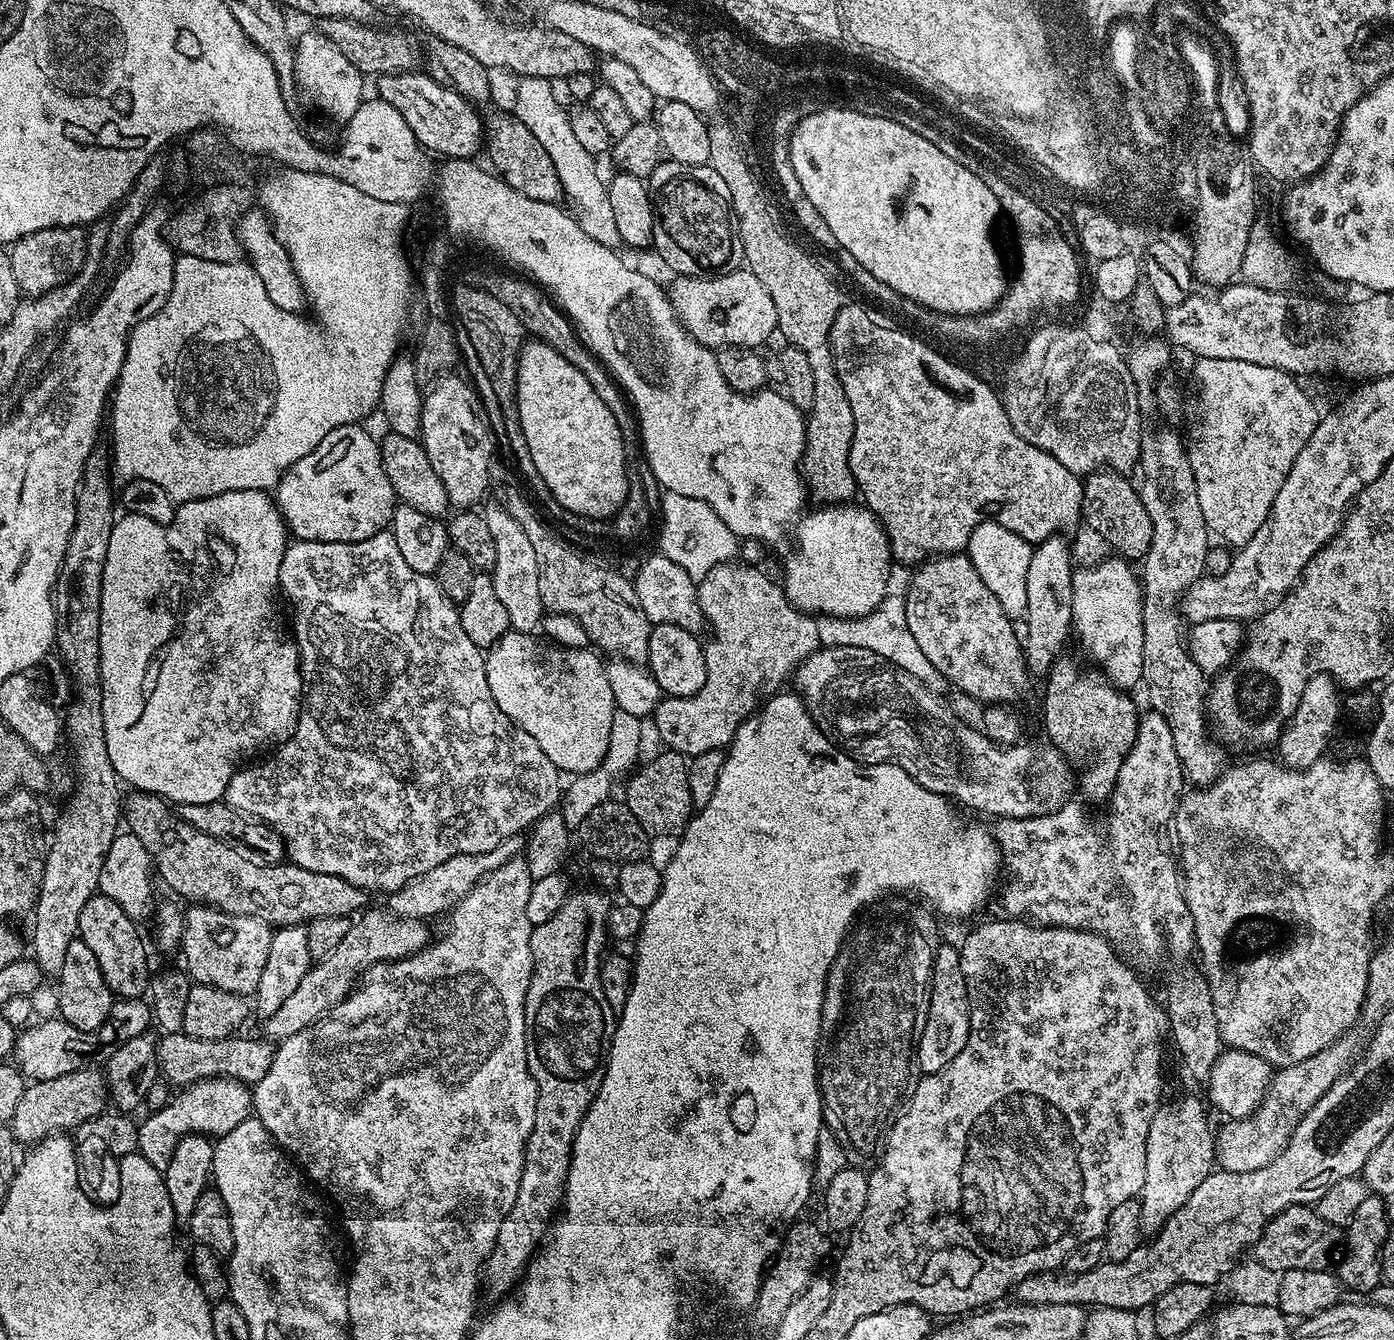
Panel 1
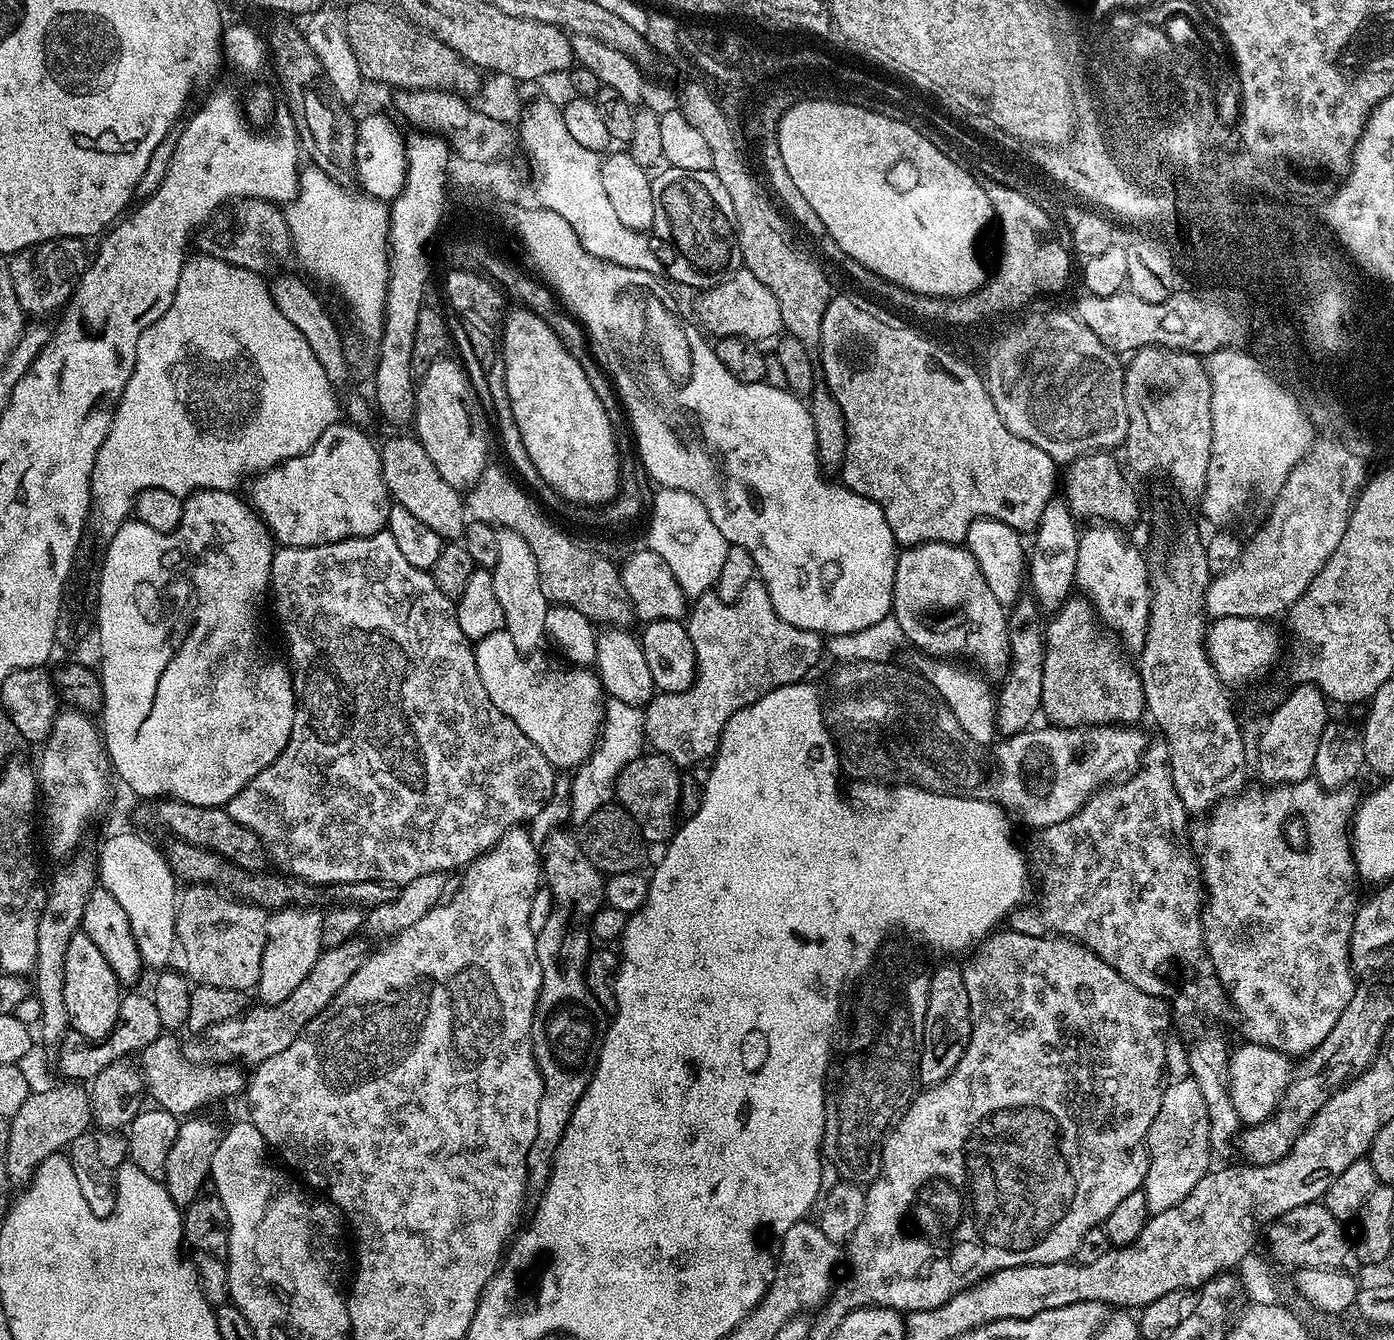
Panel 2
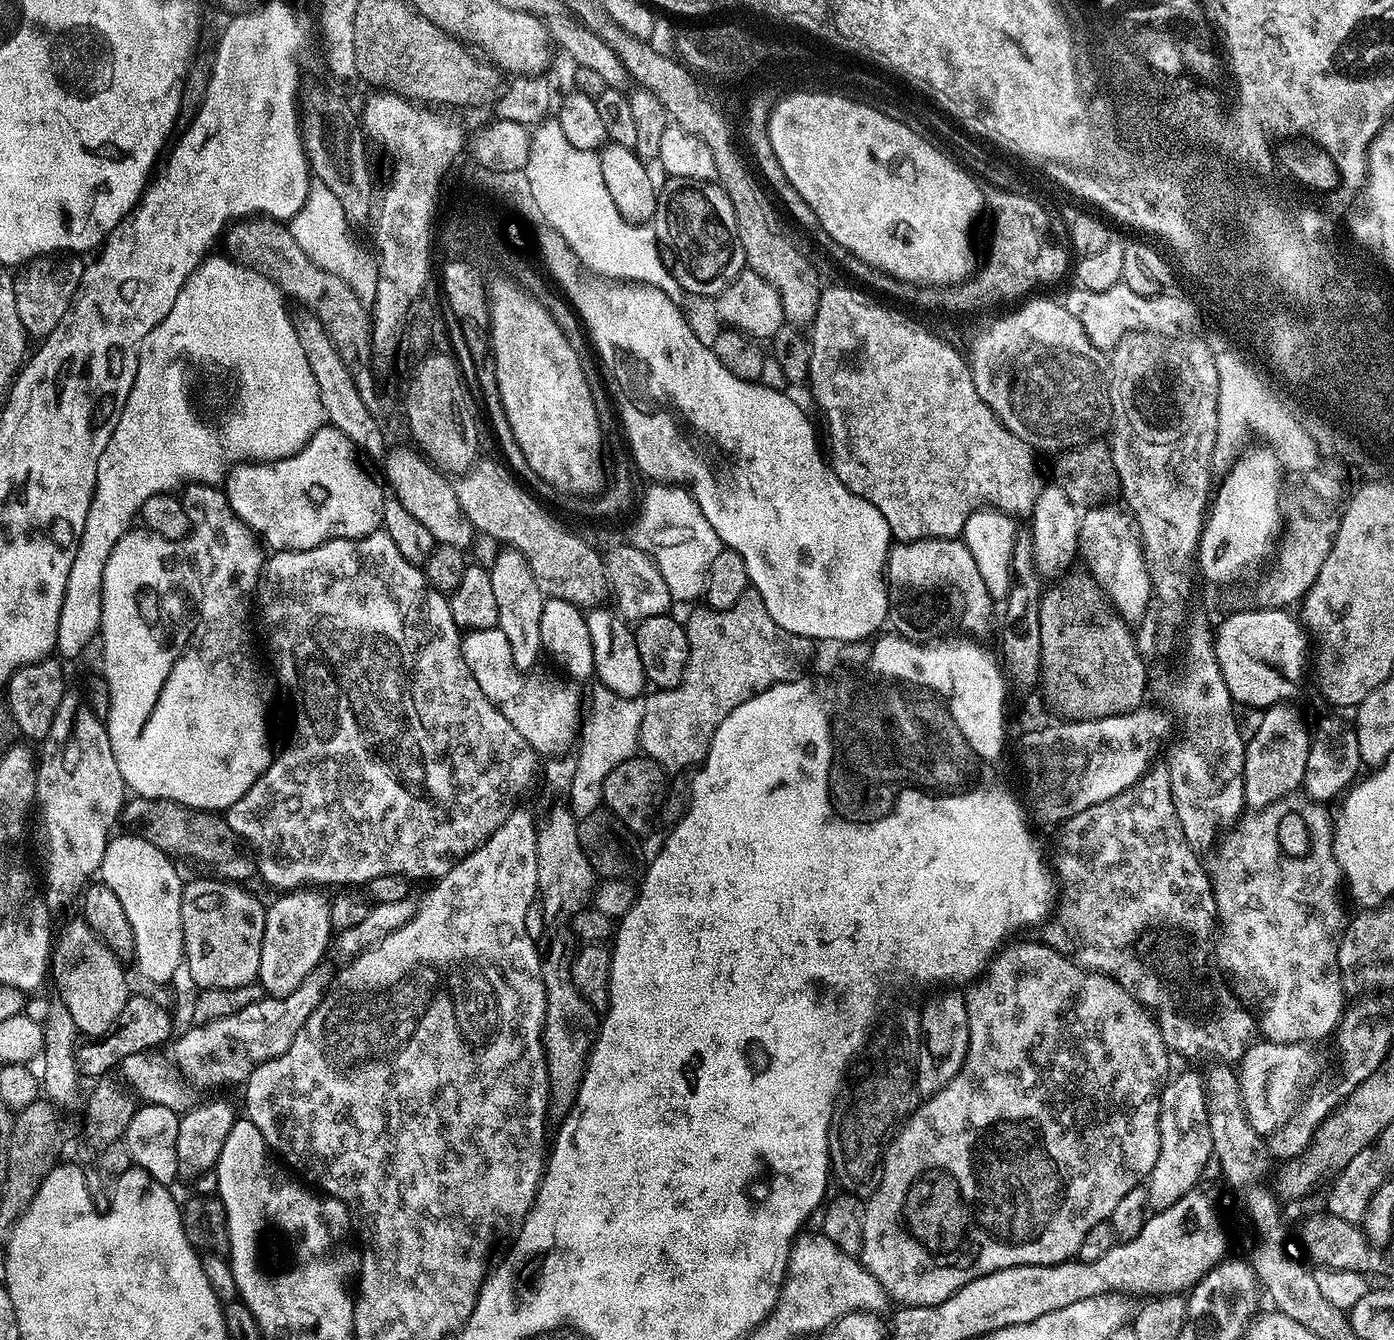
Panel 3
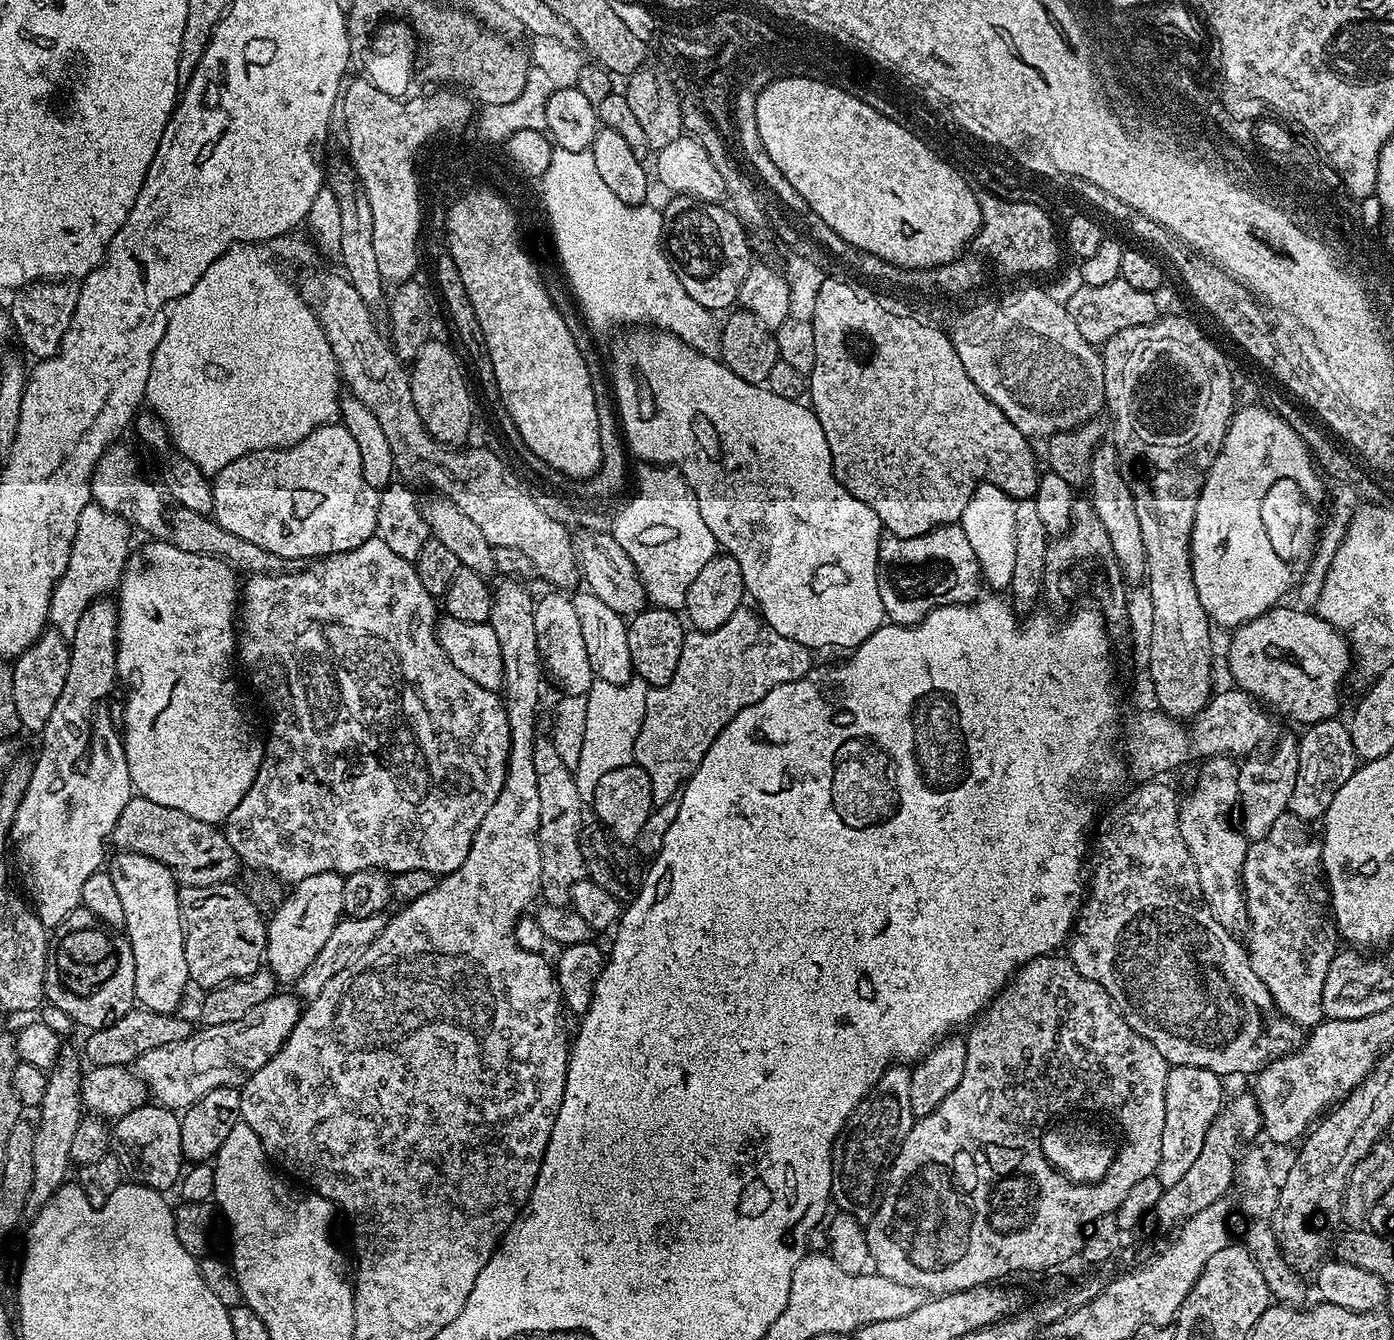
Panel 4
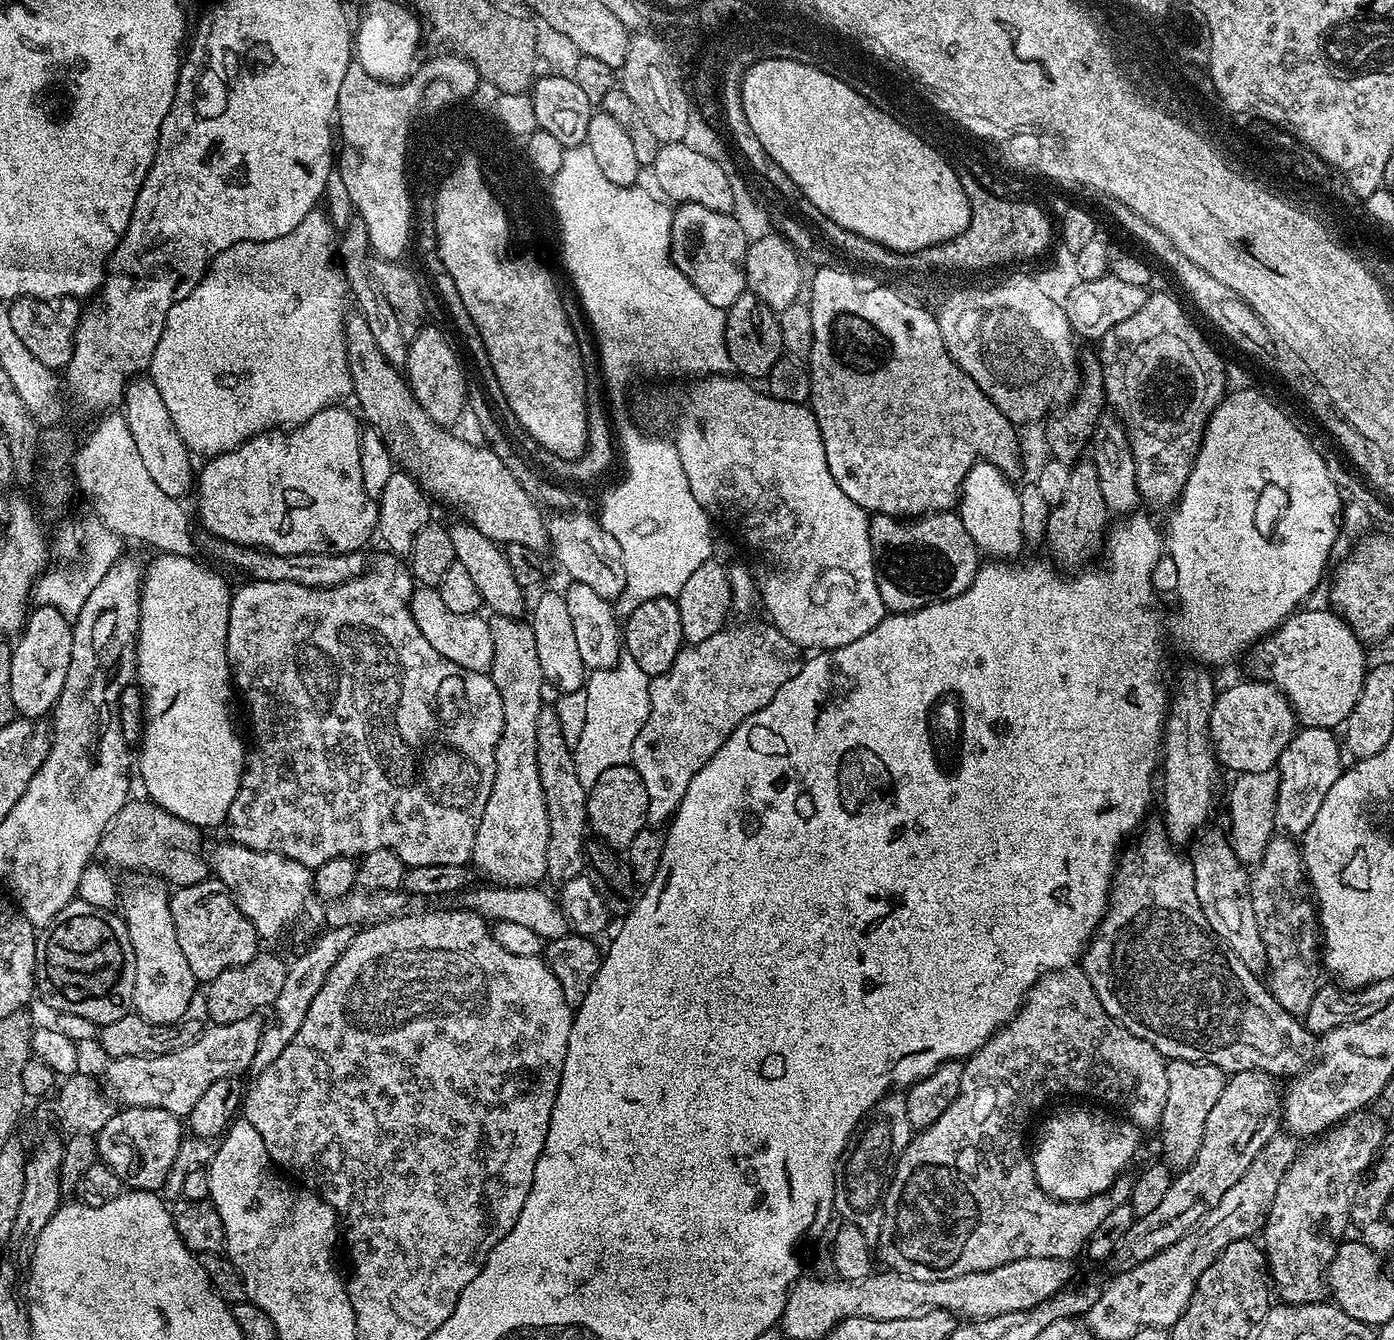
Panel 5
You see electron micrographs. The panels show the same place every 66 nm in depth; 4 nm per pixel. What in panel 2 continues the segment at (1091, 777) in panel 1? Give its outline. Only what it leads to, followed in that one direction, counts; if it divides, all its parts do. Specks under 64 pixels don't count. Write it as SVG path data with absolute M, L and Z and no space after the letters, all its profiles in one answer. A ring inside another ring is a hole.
M1072 594L1067 597L1051 613L1052 621L1047 621L1044 630L1044 665L1042 666L1042 698L1040 699L1040 706L1043 715L1048 715L1047 723L1057 728L1092 728L1100 725L1135 725L1139 716L1145 715L1146 709L1144 707L1144 691L1142 690L1142 678L1140 677L1137 665L1132 664L1129 653L1126 651L1123 644L1111 631L1105 630L1096 614L1095 608L1092 606L1092 601L1080 594Z

